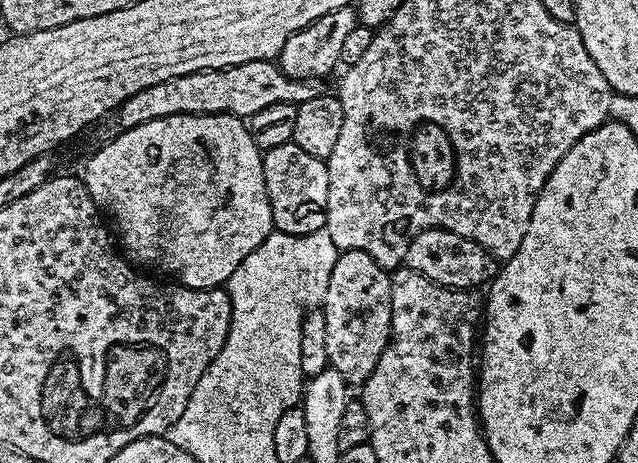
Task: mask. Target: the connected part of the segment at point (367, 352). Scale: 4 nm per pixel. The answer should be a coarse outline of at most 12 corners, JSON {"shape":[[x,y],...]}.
{"shape":[[341,251],[324,309],[329,369],[351,387],[390,342],[391,275]]}

